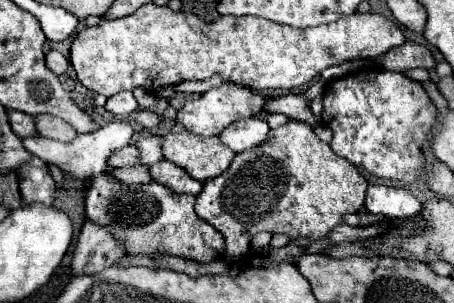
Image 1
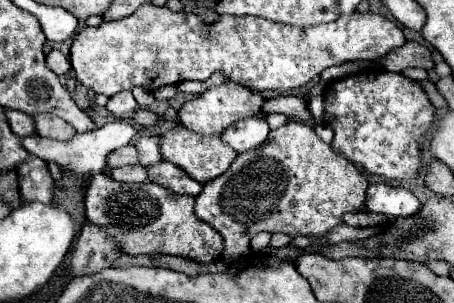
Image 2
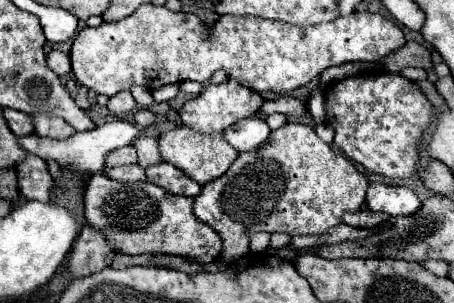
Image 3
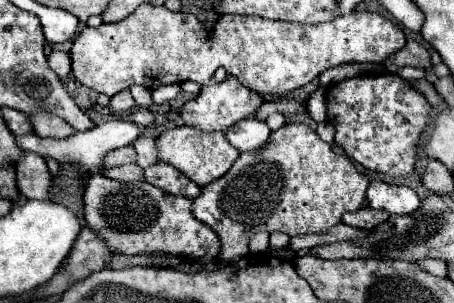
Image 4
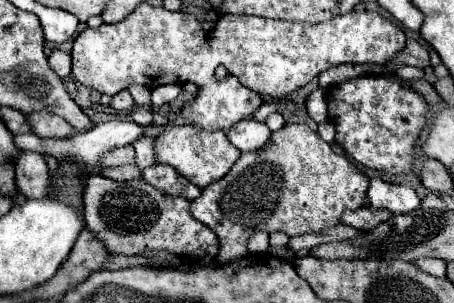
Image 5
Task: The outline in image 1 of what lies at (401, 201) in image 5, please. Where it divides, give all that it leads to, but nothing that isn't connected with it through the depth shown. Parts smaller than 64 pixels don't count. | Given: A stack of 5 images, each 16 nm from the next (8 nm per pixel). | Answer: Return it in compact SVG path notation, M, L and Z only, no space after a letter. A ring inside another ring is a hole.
M370 186L366 194L366 210L370 214L386 216L386 218L414 218L422 212L422 204L402 188L388 186Z

